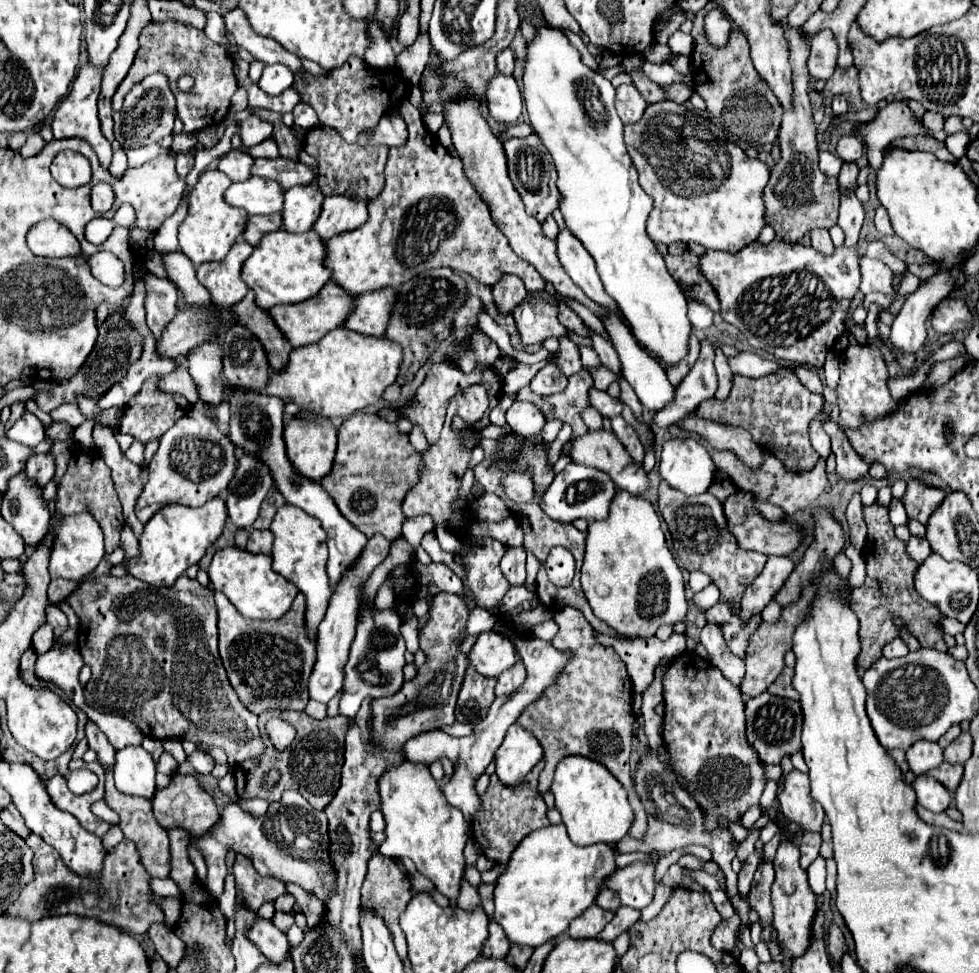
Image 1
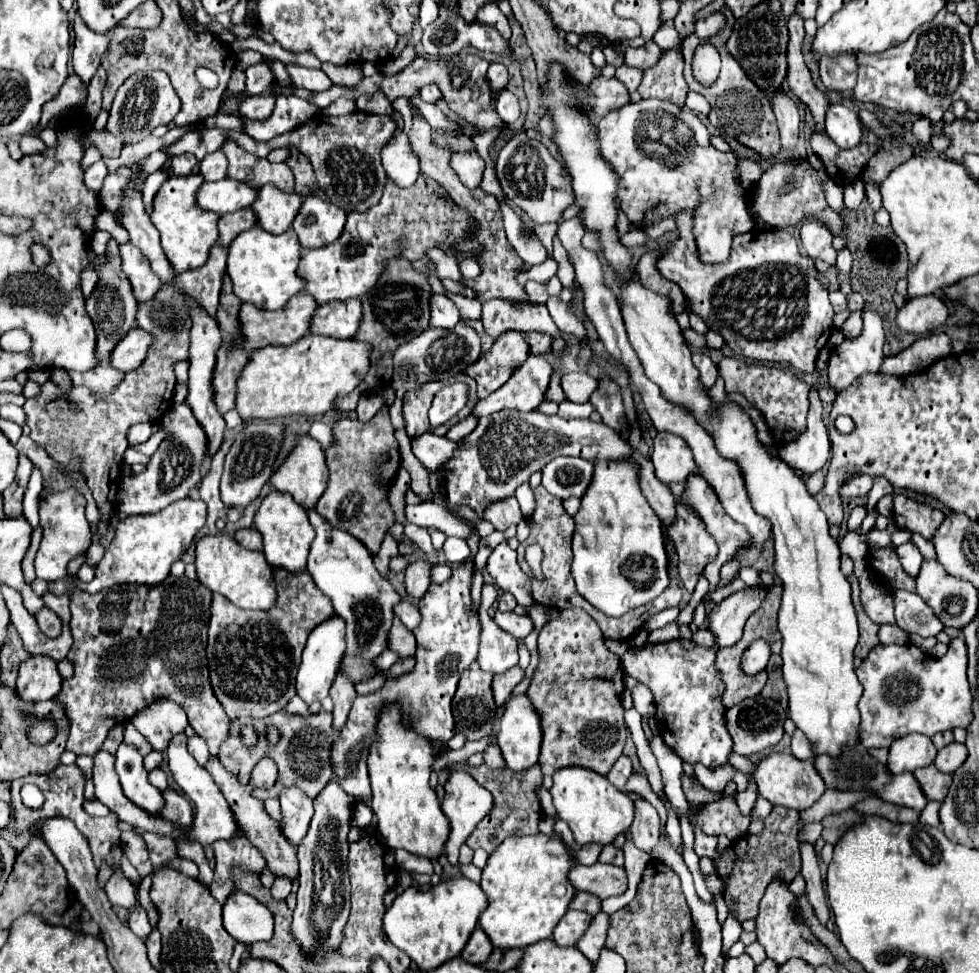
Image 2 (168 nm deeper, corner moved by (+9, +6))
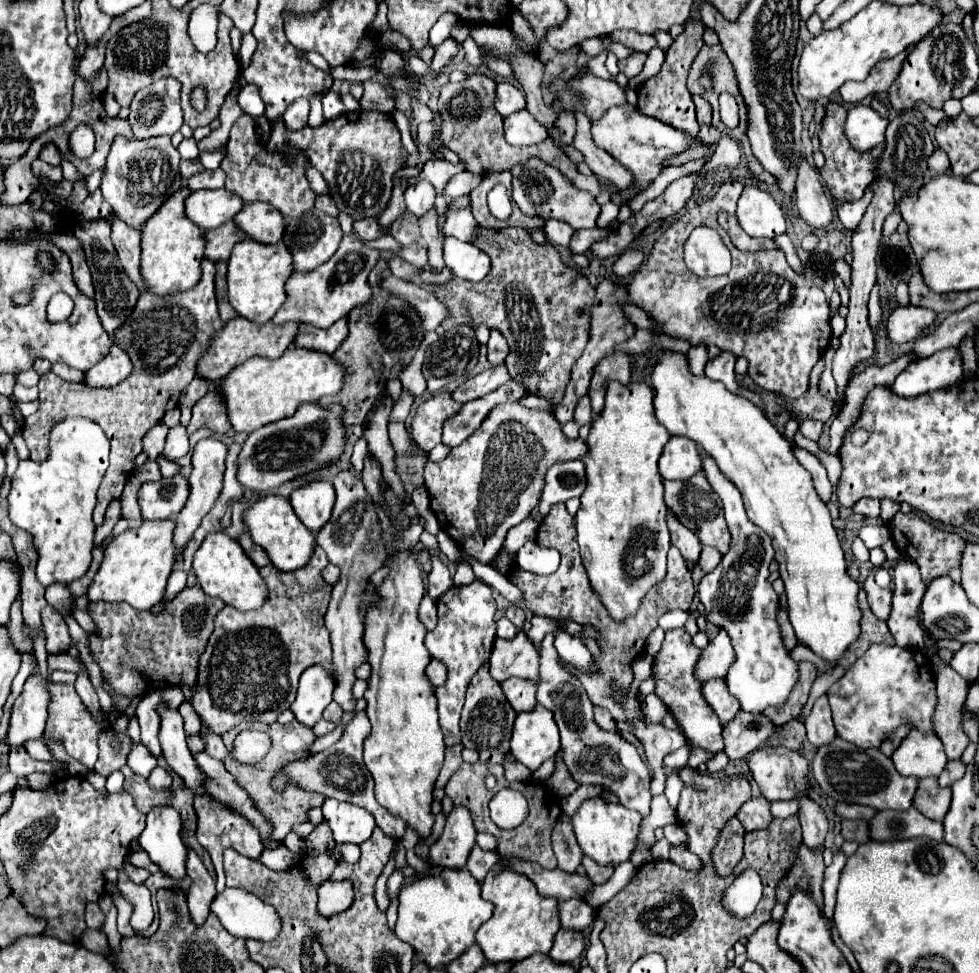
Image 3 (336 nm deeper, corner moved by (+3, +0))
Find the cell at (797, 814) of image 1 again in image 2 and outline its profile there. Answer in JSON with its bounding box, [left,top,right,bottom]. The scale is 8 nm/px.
[754,752,826,810]

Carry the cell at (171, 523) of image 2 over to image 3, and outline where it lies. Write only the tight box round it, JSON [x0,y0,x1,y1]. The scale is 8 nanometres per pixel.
[88,520,176,610]

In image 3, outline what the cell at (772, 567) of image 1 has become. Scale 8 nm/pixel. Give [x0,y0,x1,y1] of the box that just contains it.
[696,632,732,682]

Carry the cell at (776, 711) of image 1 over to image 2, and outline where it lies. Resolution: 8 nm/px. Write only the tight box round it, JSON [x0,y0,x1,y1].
[726,696,788,756]

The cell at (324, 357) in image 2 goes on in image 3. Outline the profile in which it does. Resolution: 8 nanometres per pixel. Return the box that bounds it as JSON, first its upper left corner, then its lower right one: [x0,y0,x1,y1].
[222,346,344,432]

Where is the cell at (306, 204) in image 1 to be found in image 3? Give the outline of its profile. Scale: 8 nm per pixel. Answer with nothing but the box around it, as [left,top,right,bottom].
[234,204,286,244]

